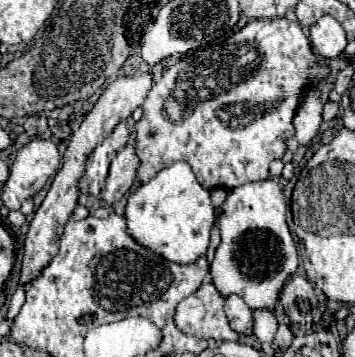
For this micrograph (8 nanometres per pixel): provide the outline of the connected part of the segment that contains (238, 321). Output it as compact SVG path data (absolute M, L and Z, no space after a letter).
M229 295L229 299L225 299L225 315L231 329L237 331L241 337L253 335L253 313L239 295Z

